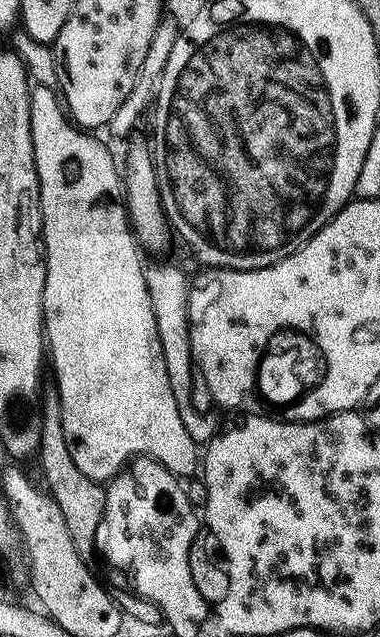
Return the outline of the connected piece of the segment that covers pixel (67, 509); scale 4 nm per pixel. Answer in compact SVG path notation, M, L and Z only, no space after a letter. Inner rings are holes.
M49 389L44 392L43 402L39 407L39 430L41 433L39 460L41 459L41 471L45 474L44 486L59 505L59 509L63 509L63 518L67 521L67 529L71 529L75 549L81 554L82 559L92 560L93 551L95 555L97 547L97 537L101 534L101 523L105 519L106 488L80 472L79 465L75 465L75 461L72 460L63 433L61 397L56 390Z

